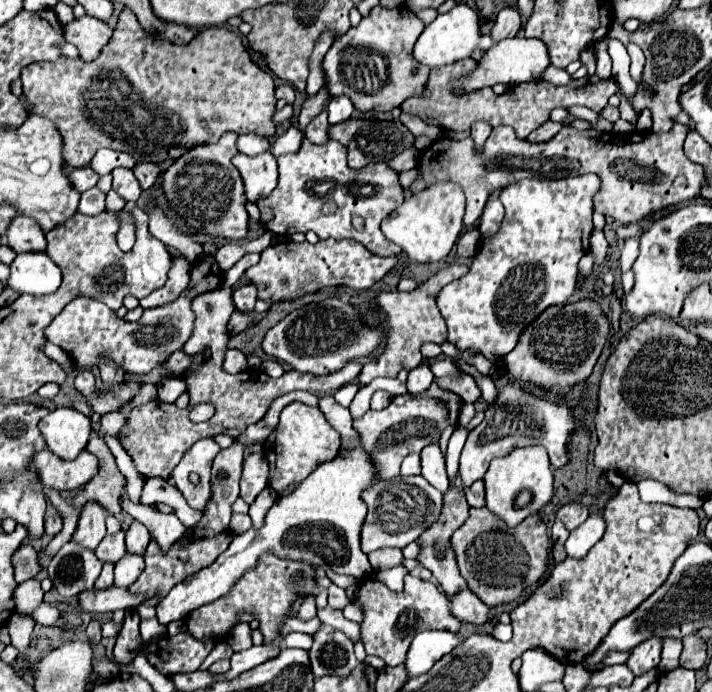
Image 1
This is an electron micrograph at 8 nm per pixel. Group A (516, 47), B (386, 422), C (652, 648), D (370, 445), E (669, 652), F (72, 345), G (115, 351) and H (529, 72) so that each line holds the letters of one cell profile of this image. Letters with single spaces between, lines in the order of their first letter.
A H
B D
C
E
F G

